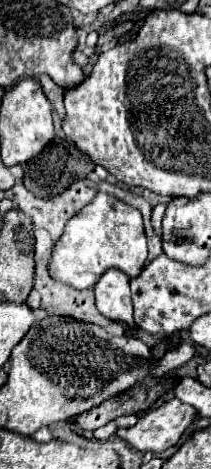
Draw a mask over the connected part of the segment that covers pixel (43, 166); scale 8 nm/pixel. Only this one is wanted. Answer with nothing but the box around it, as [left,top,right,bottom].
[24,140,94,198]

